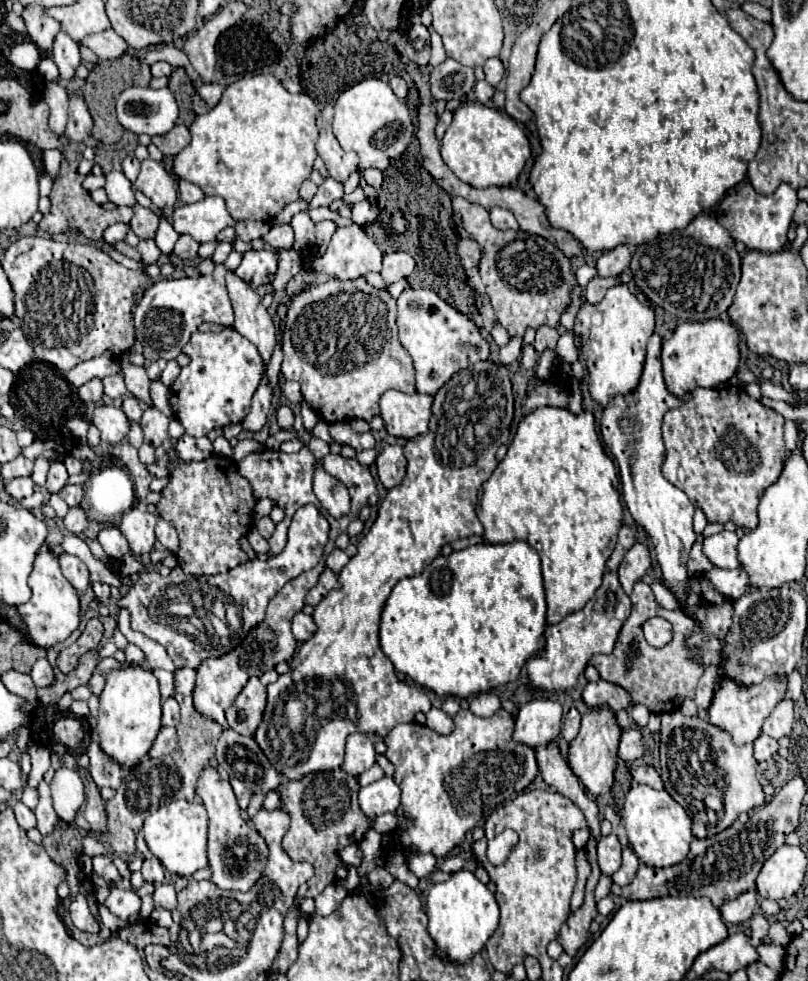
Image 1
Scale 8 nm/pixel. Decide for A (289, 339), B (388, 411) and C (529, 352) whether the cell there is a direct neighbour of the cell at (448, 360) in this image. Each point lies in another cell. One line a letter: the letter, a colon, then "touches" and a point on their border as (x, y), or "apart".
A: touches (404, 347)
B: touches (424, 393)
C: apart

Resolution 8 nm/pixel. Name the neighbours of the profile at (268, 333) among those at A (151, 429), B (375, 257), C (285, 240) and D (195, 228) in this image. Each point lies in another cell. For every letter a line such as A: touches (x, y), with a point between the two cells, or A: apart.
A: apart
B: apart
C: apart
D: apart

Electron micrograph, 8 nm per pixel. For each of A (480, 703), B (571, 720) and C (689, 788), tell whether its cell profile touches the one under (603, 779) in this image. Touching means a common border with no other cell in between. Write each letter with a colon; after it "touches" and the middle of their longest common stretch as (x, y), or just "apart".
A: apart
B: touches (578, 731)
C: apart

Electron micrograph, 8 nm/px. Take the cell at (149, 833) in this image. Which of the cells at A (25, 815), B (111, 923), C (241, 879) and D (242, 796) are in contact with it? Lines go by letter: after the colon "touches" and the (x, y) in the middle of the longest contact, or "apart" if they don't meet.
A: apart
B: apart
C: touches (207, 827)
D: apart

